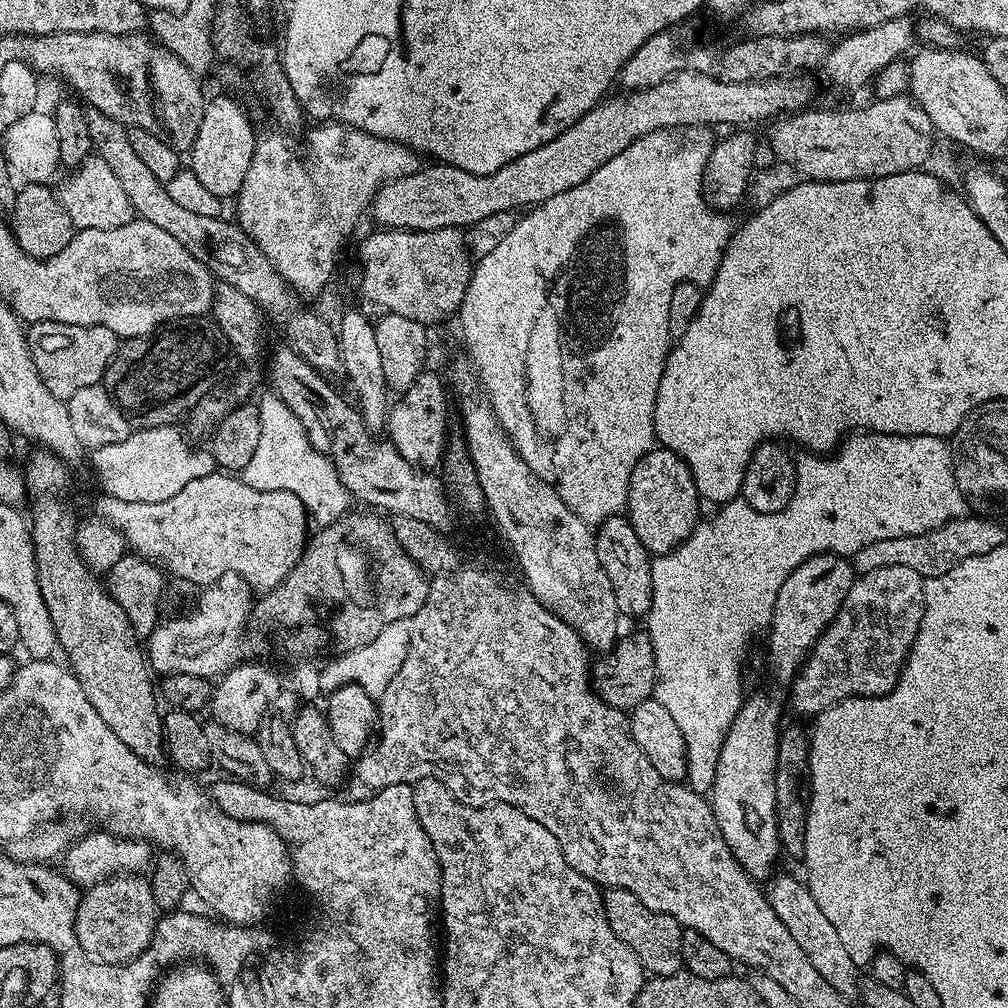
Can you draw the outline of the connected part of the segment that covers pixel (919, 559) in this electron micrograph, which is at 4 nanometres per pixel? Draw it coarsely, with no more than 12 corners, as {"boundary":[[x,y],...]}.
{"boundary":[[965,514],[932,532],[882,538],[857,573],[910,566],[925,578],[1006,542],[995,519]]}

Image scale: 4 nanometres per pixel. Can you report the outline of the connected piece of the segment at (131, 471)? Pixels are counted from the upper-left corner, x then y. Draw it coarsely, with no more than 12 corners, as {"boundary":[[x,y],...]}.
{"boundary":[[175,425],[95,449],[100,490],[164,502],[216,472]]}

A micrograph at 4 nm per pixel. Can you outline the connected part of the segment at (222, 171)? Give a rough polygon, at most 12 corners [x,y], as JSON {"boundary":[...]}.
{"boundary":[[232,96],[204,106],[190,169],[235,197],[258,133]]}

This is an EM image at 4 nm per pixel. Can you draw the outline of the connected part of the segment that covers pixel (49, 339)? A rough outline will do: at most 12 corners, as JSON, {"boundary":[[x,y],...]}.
{"boundary":[[43,320],[27,329],[34,366],[67,402],[101,383],[118,337]]}

